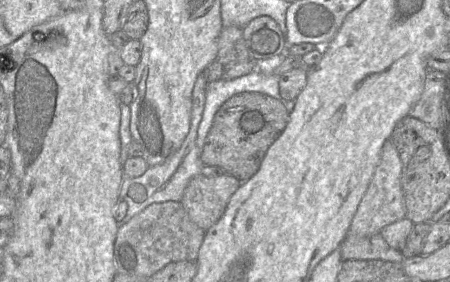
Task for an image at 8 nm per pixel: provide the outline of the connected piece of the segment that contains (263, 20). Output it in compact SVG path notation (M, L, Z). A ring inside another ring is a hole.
M259 16L243 27L243 39L253 60L269 59L288 54L286 36L277 22L269 16Z

